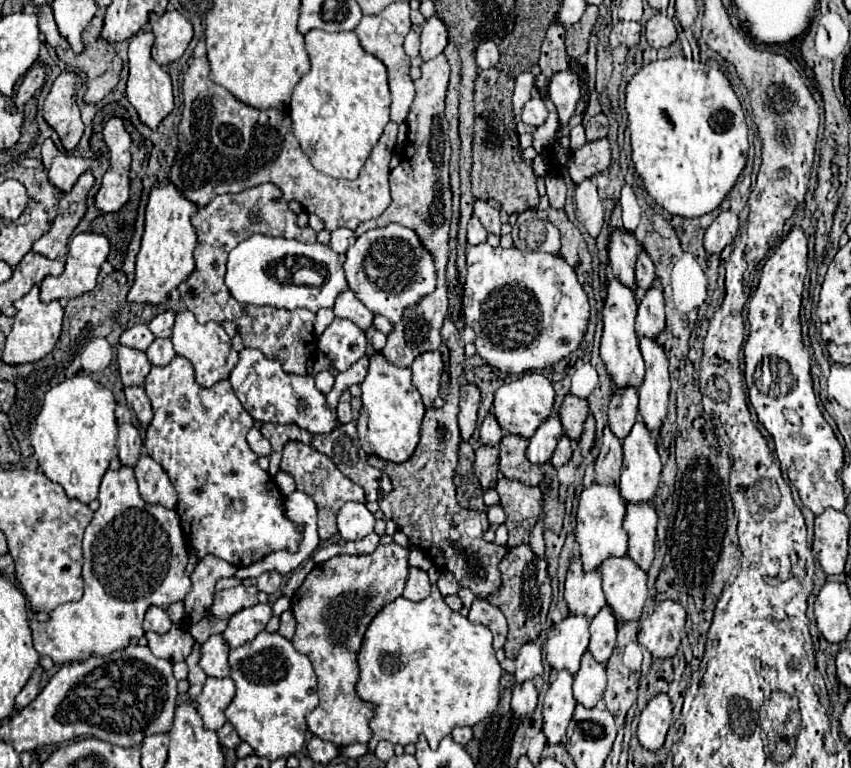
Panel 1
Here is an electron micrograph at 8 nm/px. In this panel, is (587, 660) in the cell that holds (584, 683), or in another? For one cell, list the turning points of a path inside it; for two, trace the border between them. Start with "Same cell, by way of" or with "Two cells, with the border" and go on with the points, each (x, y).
Same cell, by way of (585, 680)

